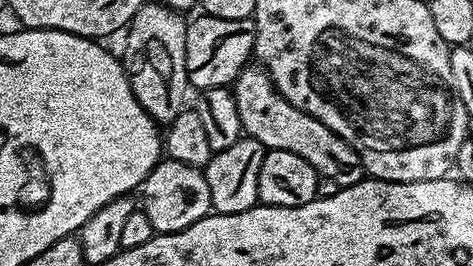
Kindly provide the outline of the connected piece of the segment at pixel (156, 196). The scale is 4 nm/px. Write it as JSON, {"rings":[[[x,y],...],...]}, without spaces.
{"rings":[[[167,158],[160,159],[154,170],[150,170],[138,189],[138,200],[156,234],[186,230],[186,226],[194,226],[194,222],[206,218],[212,212],[210,186],[206,186],[203,171],[186,166],[186,162],[174,162]]]}

